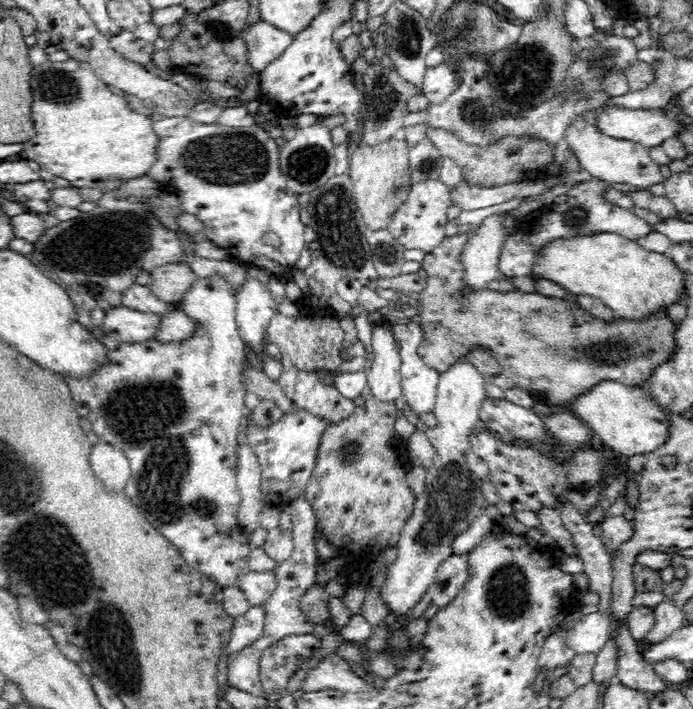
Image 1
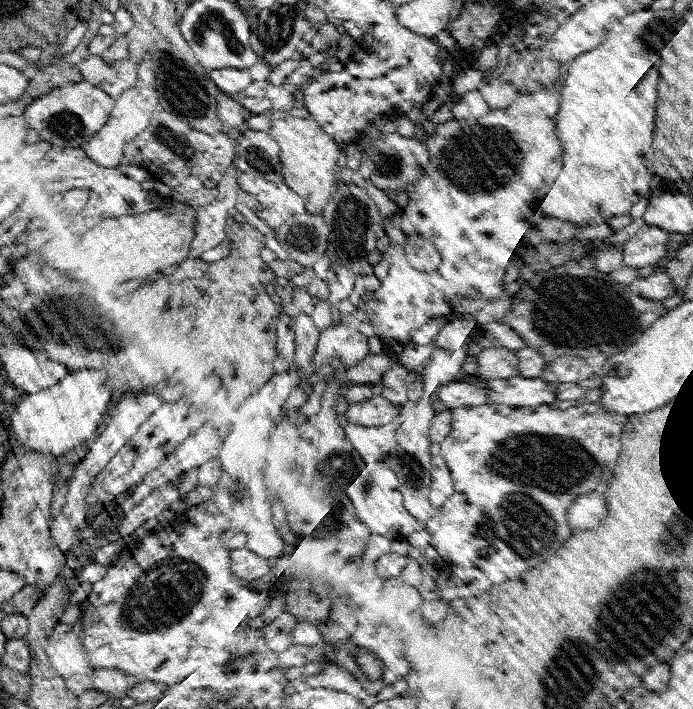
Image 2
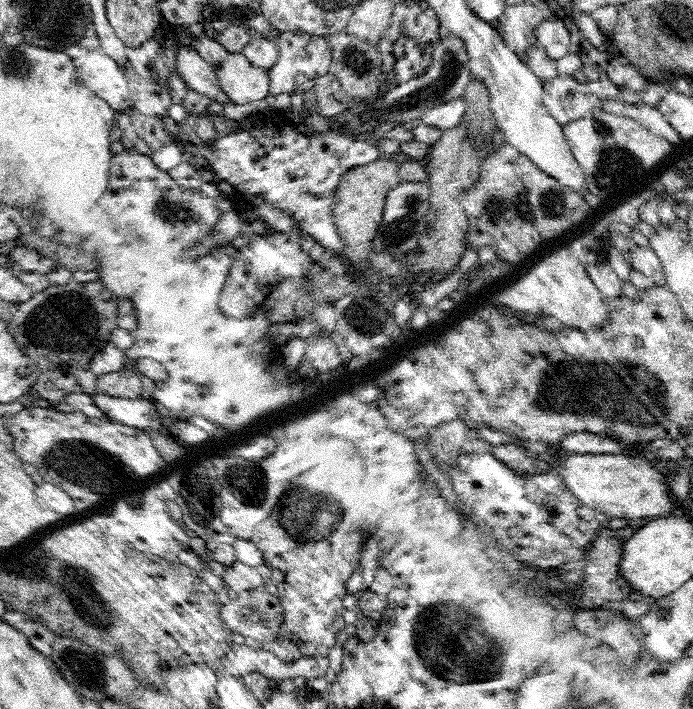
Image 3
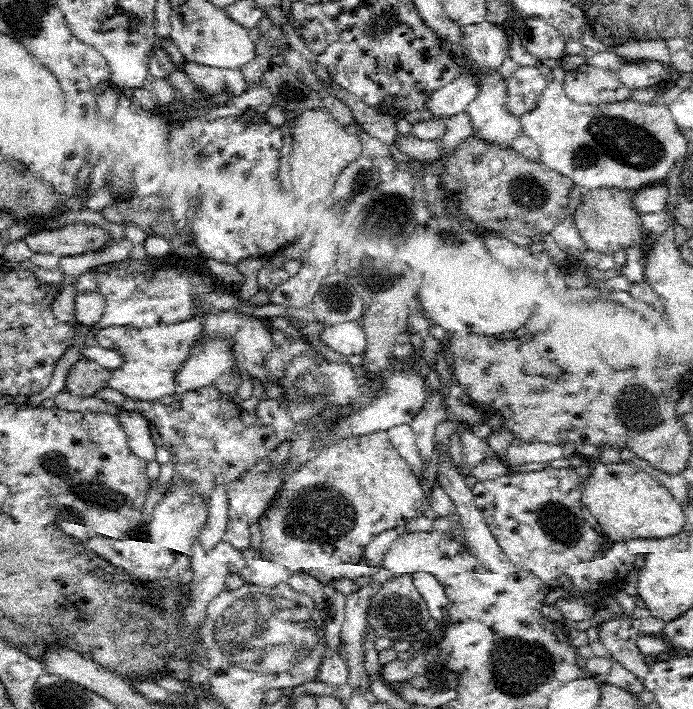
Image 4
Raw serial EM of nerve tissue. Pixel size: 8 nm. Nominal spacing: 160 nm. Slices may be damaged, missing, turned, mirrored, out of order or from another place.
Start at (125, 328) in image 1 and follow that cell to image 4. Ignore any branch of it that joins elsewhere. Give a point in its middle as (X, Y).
(151, 357)

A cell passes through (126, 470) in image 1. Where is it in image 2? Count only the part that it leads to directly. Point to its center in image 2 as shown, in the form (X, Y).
(587, 511)

